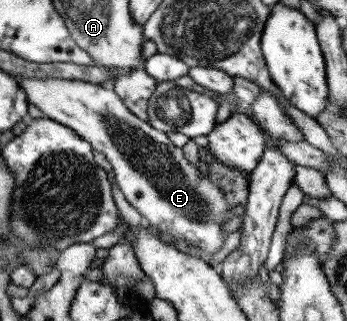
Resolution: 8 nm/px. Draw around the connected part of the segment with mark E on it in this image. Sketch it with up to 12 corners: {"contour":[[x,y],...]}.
{"contour":[[16,81],[102,152],[143,221],[204,252],[234,215],[208,171],[114,90]]}

